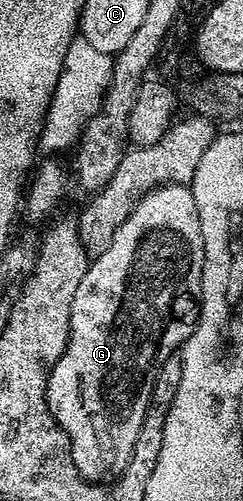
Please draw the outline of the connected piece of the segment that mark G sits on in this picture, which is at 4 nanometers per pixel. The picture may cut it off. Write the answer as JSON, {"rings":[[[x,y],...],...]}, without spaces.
{"rings":[[[165,183],[164,186],[153,187],[151,191],[146,191],[135,202],[131,208],[129,216],[117,226],[117,232],[114,233],[113,240],[110,245],[105,248],[105,252],[101,256],[93,258],[88,265],[88,272],[82,277],[82,281],[78,285],[78,289],[74,293],[74,305],[70,309],[70,333],[68,334],[68,348],[62,353],[62,357],[54,365],[54,369],[48,375],[46,384],[46,398],[48,401],[48,412],[56,419],[56,423],[68,434],[68,443],[72,446],[72,460],[76,466],[76,473],[85,481],[115,481],[119,479],[121,473],[126,469],[126,465],[130,465],[130,457],[134,453],[134,445],[138,441],[138,433],[142,429],[142,421],[146,417],[146,409],[148,403],[152,399],[152,391],[156,387],[158,378],[158,369],[163,367],[169,359],[173,358],[183,348],[184,342],[194,333],[196,322],[200,320],[200,278],[202,277],[202,265],[204,264],[204,246],[202,245],[202,225],[198,221],[198,213],[196,212],[196,196],[191,186],[182,183]]]}

